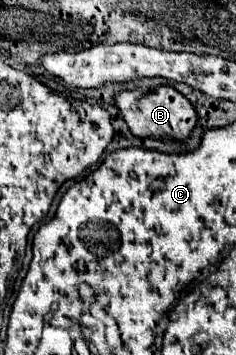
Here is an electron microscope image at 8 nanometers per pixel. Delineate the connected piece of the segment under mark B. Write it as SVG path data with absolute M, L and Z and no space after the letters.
M162 85L154 93L146 93L140 99L142 99L142 103L138 103L136 93L132 93L132 91L122 91L116 97L116 105L122 111L124 121L128 123L134 137L140 137L140 139L146 139L146 137L158 139L160 137L166 141L188 141L190 139L190 133L194 131L194 127L198 123L198 113L182 93L178 93L176 89L172 89L168 85Z

